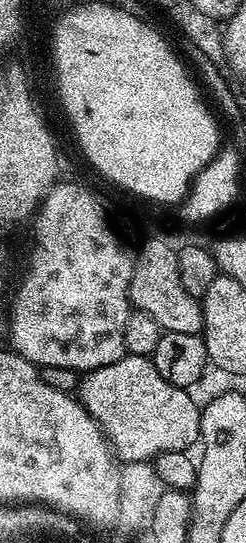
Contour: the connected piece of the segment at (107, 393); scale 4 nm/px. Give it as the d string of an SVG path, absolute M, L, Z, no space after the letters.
M125 354L118 362L110 362L110 366L102 366L95 368L92 372L83 373L80 377L80 387L78 389L78 399L80 404L94 418L94 422L100 429L104 431L104 436L109 444L112 445L113 453L117 461L124 464L138 463L140 461L155 461L158 454L163 452L188 452L191 449L191 444L195 445L200 439L200 414L202 411L201 405L196 405L196 400L192 397L193 393L187 388L179 388L170 382L166 382L166 378L162 378L162 374L158 374L158 370L154 366L151 358L146 356L130 356Z

